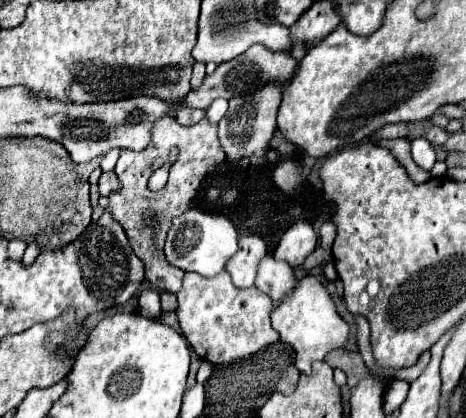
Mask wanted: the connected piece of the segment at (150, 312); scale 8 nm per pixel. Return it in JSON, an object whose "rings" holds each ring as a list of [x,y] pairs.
{"rings":[[[145,290],[139,296],[139,312],[145,318],[159,318],[161,306],[159,306],[159,294],[155,290]]]}

